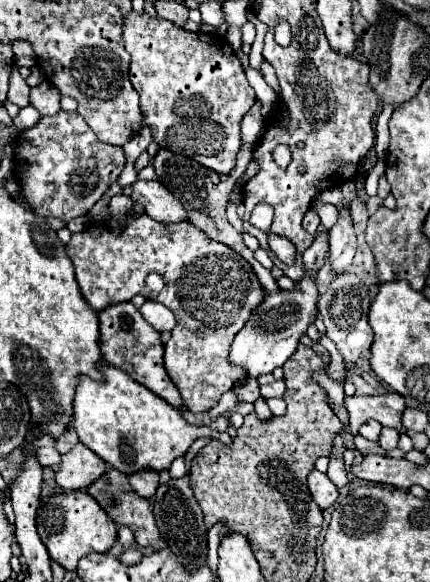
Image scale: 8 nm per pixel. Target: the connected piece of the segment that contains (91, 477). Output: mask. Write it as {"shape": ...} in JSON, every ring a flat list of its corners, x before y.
{"shape":[[77,443,61,457,61,467,55,471,55,481,65,491,81,491,97,481,107,471,107,463,97,457,89,447]]}

